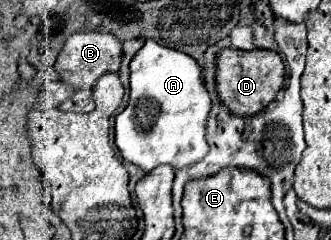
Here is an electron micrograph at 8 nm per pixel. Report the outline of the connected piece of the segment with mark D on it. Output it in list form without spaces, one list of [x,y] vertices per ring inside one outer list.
[[[225,48],[219,52],[217,58],[217,96],[223,100],[223,104],[241,118],[251,118],[257,112],[261,112],[269,102],[275,100],[279,90],[285,82],[285,64],[281,62],[281,56],[273,50],[235,50]]]

